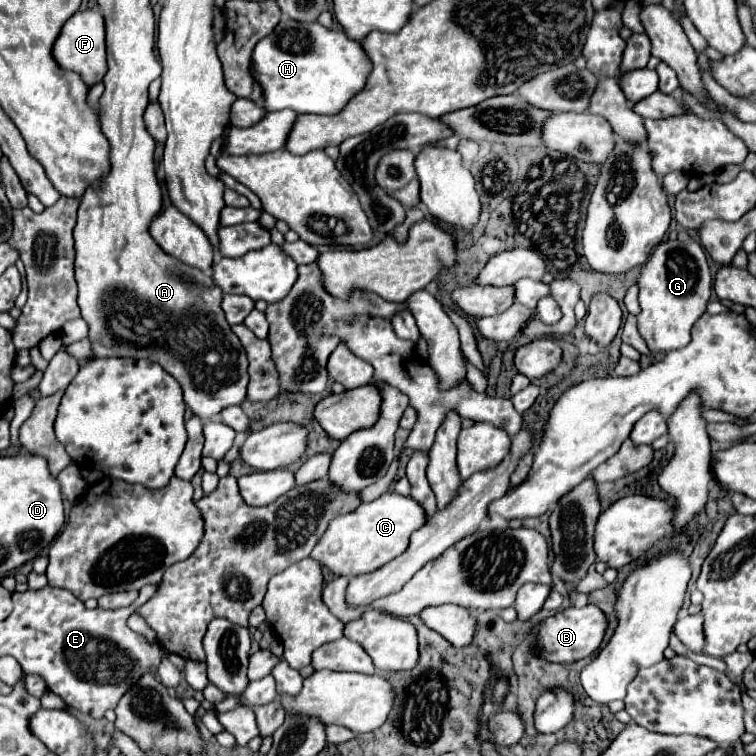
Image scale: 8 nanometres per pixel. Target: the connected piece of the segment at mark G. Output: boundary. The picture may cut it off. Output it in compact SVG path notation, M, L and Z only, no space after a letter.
M663 241L651 253L639 275L639 303L641 313L637 315L639 333L647 341L653 353L669 353L685 347L691 341L691 327L705 313L711 297L711 271L707 253L697 241Z

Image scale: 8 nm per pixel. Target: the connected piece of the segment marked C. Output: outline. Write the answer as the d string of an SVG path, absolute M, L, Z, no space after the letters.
M385 493L379 499L371 503L361 503L355 511L331 521L329 529L313 549L311 557L327 565L329 571L339 577L371 573L401 555L409 545L411 533L423 527L425 523L425 509L421 509L417 501L399 493Z

